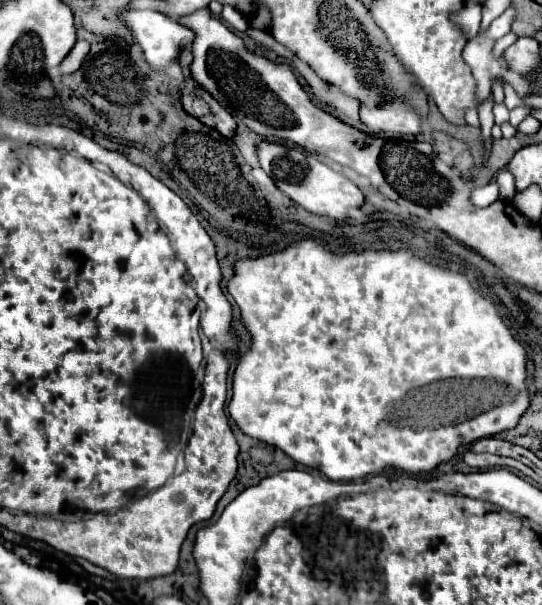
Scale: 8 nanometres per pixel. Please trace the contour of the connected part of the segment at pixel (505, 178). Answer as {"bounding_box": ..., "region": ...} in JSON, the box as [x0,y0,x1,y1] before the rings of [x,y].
{"bounding_box":[497,170,515,202],"region":[[[501,170],[497,174],[497,182],[501,186],[501,200],[511,202],[513,196],[515,196],[515,178],[513,178],[513,174],[509,170]]]}

